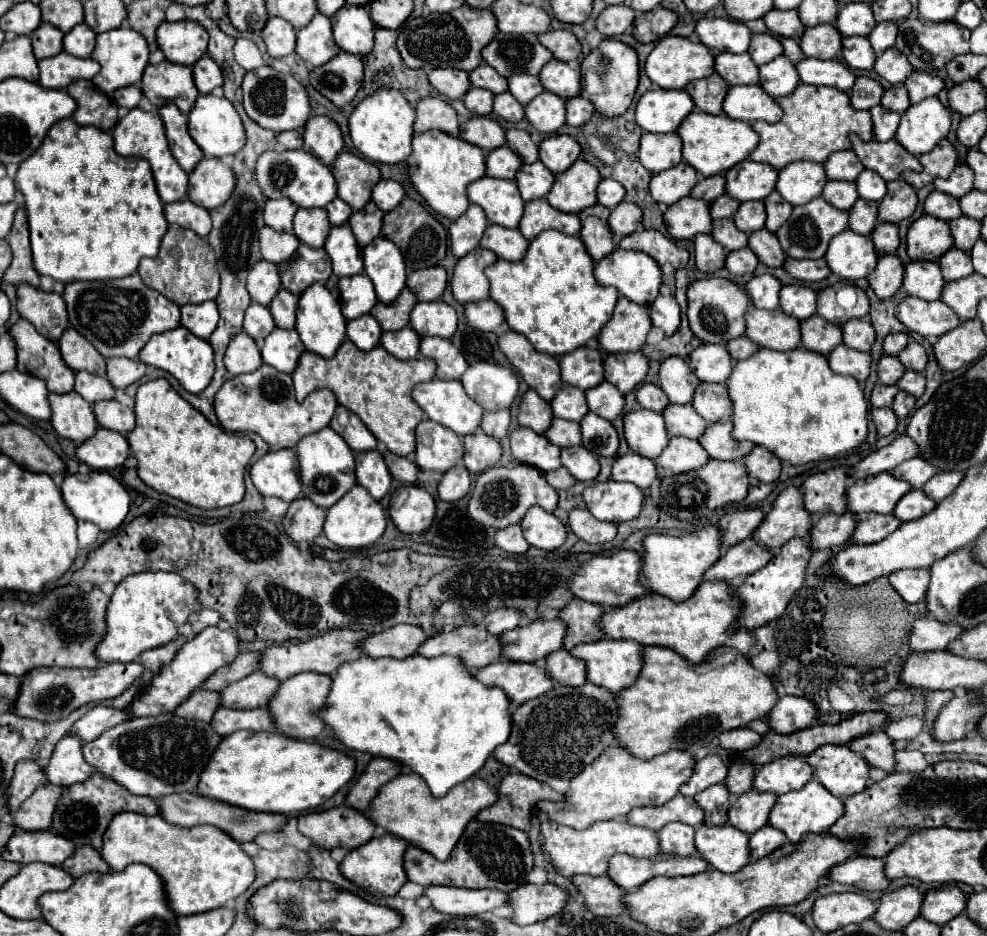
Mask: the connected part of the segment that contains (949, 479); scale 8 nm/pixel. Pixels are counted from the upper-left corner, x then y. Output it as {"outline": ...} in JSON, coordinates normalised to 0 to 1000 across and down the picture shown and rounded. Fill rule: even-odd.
{"outline":[[[964,503],[964,505],[947,505],[947,510],[943,510],[943,514],[937,516],[935,525],[939,527],[939,531],[943,531],[945,535],[953,535],[959,529],[964,529],[968,525],[968,520],[974,516],[976,505],[972,503]]]}

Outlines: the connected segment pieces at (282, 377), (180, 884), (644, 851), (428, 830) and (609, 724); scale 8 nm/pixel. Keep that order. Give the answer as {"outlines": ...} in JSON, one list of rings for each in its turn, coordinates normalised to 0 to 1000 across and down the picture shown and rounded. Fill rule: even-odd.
{"outlines":[[[[264,390],[256,399],[230,405],[218,424],[218,441],[228,460],[256,460],[264,465],[275,480],[297,480],[309,465],[331,456],[339,435],[341,424],[333,416],[317,418],[309,431],[301,431],[295,401],[275,394],[275,390]]],[[[117,871],[104,892],[102,916],[108,920],[112,931],[125,931],[133,922],[151,924],[163,937],[169,965],[173,965],[171,971],[179,980],[228,969],[258,941],[258,924],[254,916],[230,890],[214,881],[191,886],[173,881],[163,871]]],[[[550,875],[548,877],[548,907],[556,916],[556,922],[560,924],[560,928],[570,937],[581,937],[587,933],[613,935],[615,920],[623,911],[633,911],[643,918],[660,918],[660,916],[668,913],[668,894],[660,886],[641,884],[629,875],[605,877],[591,888],[560,879],[556,875]]],[[[406,826],[398,834],[390,837],[382,851],[376,856],[372,873],[392,890],[412,899],[414,903],[425,903],[425,907],[433,907],[433,911],[447,911],[441,913],[445,920],[451,920],[461,905],[463,896],[471,888],[471,881],[493,860],[502,858],[504,845],[493,839],[493,834],[485,830],[477,830],[461,843],[457,843],[451,851],[443,854],[433,843],[433,837],[422,826]],[[451,911],[451,913],[449,913]]],[[[599,730],[589,734],[562,732],[556,740],[526,753],[518,762],[518,785],[499,802],[499,809],[544,834],[554,834],[556,830],[579,832],[623,794],[623,770],[623,743],[615,736]]]]}

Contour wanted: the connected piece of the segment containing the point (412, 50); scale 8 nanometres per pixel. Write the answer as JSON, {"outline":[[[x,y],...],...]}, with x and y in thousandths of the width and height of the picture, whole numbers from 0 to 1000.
{"outline":[[[469,5],[455,14],[435,14],[429,18],[412,20],[404,31],[402,52],[416,74],[437,76],[441,72],[459,72],[469,76],[479,76],[489,67],[487,52],[502,42],[504,22],[497,10],[479,10]]]}

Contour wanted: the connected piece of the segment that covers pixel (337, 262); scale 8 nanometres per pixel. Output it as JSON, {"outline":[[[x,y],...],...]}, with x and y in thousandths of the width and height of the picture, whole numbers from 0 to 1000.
{"outline":[[[343,240],[335,245],[329,257],[329,268],[337,279],[337,292],[341,296],[362,294],[368,290],[368,270],[354,240]]]}

